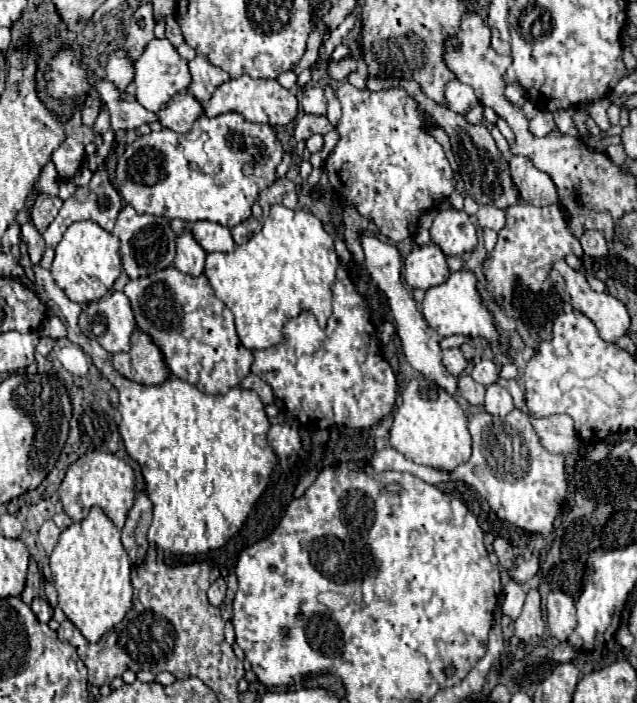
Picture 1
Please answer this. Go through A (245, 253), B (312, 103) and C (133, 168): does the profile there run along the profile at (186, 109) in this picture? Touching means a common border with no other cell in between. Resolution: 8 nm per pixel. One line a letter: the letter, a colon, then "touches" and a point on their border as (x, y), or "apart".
A: apart
B: apart
C: touches (177, 132)

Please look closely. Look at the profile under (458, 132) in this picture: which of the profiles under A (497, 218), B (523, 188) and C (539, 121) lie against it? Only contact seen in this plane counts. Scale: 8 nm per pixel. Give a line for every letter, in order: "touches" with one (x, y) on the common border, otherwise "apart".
A: touches (493, 206)
B: touches (512, 182)
C: apart

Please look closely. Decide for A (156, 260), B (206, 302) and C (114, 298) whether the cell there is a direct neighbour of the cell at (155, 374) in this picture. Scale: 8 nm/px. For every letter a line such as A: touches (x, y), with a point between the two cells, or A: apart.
A: apart
B: touches (159, 348)
C: touches (129, 342)

